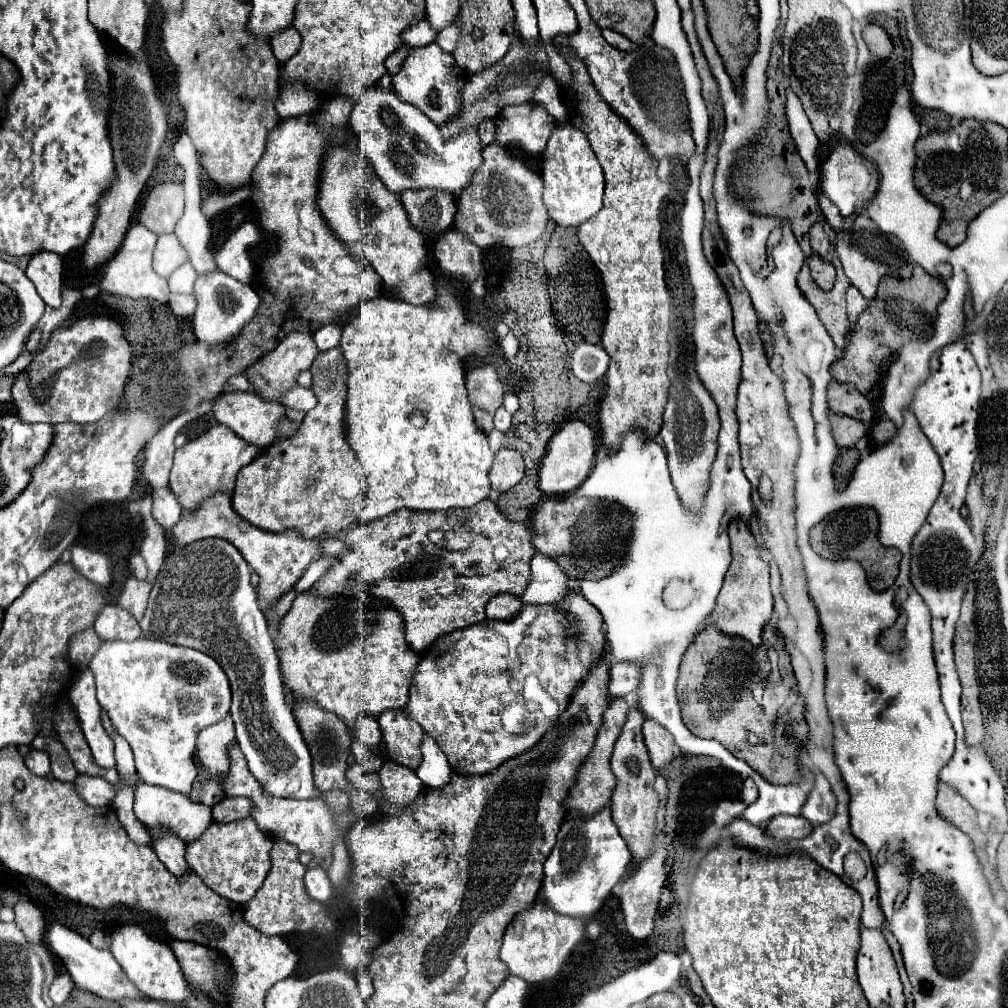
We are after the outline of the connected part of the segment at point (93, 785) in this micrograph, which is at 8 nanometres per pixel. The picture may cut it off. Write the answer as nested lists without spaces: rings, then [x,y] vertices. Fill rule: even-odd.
[[[78,775],[74,785],[80,791],[80,795],[88,801],[88,805],[92,805],[92,807],[110,805],[114,801],[114,787],[102,777]]]

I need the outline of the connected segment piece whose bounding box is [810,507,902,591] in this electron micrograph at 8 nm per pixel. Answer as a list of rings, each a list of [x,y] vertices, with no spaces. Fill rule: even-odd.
[[[850,507],[850,509],[840,509],[836,513],[830,513],[824,521],[820,521],[810,531],[810,545],[824,559],[830,559],[830,561],[854,559],[854,561],[858,561],[868,575],[868,583],[876,591],[886,591],[888,587],[894,585],[894,579],[898,575],[898,565],[902,559],[902,553],[898,549],[884,547],[880,543],[878,513],[870,507]]]

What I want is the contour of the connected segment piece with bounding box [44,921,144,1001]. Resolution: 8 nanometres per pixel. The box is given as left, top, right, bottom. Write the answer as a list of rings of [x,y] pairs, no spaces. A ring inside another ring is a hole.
[[[58,921],[50,923],[44,933],[44,943],[50,949],[50,953],[62,961],[62,965],[66,967],[66,973],[72,977],[76,987],[86,989],[86,991],[100,995],[104,999],[110,999],[110,1001],[118,1001],[124,997],[144,999],[144,997],[140,997],[140,993],[136,993],[136,989],[132,989],[132,983],[128,981],[128,977],[124,977],[124,971],[120,971],[120,965],[116,965],[116,959],[112,957],[112,953],[108,949],[94,947],[88,939],[84,939],[76,931],[68,929],[66,925],[62,925]]]

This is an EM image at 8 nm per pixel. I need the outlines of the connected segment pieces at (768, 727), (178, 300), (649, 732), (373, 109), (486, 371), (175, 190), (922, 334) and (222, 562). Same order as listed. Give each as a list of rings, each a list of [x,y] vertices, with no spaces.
[[[706,627],[682,657],[676,685],[682,721],[696,737],[720,741],[766,781],[794,783],[800,777],[796,751],[806,737],[806,721],[804,699],[790,679],[790,657],[776,631],[766,629],[762,643],[752,649],[740,637],[722,637],[716,627]]]
[[[194,295],[170,297],[170,309],[178,317],[192,317],[196,311],[196,299],[194,299]]]
[[[646,719],[642,733],[644,733],[644,743],[648,747],[654,771],[660,773],[674,759],[672,735],[662,725],[656,725],[656,721],[652,719]]]
[[[370,87],[354,105],[350,123],[364,143],[364,153],[376,169],[378,177],[394,193],[416,187],[436,187],[450,193],[462,191],[472,173],[480,167],[480,137],[474,127],[466,129],[452,141],[442,141],[436,123],[432,123],[416,105],[398,97],[394,89]]]
[[[478,367],[466,371],[466,389],[472,403],[472,413],[476,419],[476,425],[490,433],[494,429],[492,419],[494,411],[502,405],[504,385],[500,383],[494,367]]]
[[[160,183],[156,185],[140,213],[138,221],[148,227],[152,233],[162,235],[162,233],[172,233],[178,219],[184,213],[184,189],[180,183]]]
[[[916,267],[908,281],[882,277],[876,297],[868,303],[866,311],[860,313],[854,329],[848,333],[848,343],[842,357],[838,357],[830,365],[832,377],[840,383],[854,385],[856,389],[860,389],[860,393],[868,393],[878,379],[878,367],[884,357],[892,355],[912,339],[926,341],[932,335],[934,315],[944,297],[944,283],[936,277],[926,275],[922,267]]]
[[[200,539],[182,549],[172,551],[152,587],[148,609],[140,621],[144,637],[160,639],[172,645],[198,649],[220,663],[224,669],[230,689],[232,707],[230,715],[236,725],[236,741],[248,761],[250,773],[260,781],[266,797],[292,797],[310,799],[324,797],[334,811],[334,817],[342,817],[350,809],[350,797],[346,793],[322,793],[314,787],[312,757],[300,727],[292,715],[292,705],[286,705],[286,693],[280,681],[280,661],[276,661],[276,649],[268,631],[266,617],[258,607],[258,597],[250,585],[250,565],[244,561],[240,551],[226,539]]]

